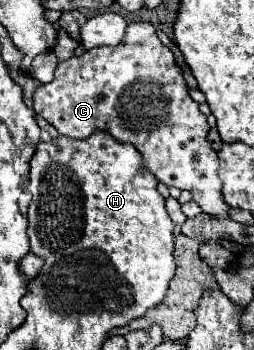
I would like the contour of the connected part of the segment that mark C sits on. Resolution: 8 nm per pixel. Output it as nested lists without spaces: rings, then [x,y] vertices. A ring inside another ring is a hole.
[[[130,23],[126,27],[124,39],[116,47],[96,47],[80,57],[72,57],[68,61],[58,63],[54,79],[50,83],[40,85],[34,91],[32,101],[34,113],[44,117],[60,135],[72,139],[86,139],[96,129],[106,131],[116,141],[134,145],[142,155],[144,169],[154,173],[160,183],[164,183],[166,187],[190,191],[204,213],[212,217],[228,217],[230,205],[222,197],[222,183],[216,175],[216,151],[206,139],[210,129],[206,117],[198,111],[198,103],[192,101],[182,73],[174,63],[172,51],[162,45],[156,35],[156,29],[150,23]]]

